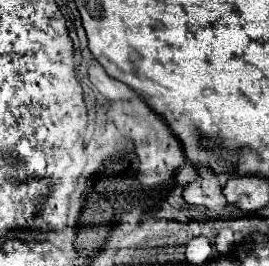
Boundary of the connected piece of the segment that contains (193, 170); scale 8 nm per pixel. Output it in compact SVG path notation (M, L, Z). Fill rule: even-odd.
M186 164L186 166L182 166L182 168L176 170L176 180L180 184L190 184L192 180L198 180L202 176L206 176L206 174L200 174L200 170L196 166L192 166L192 164Z

